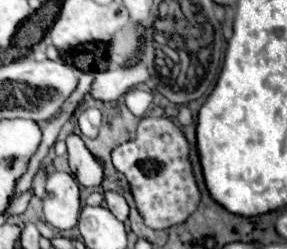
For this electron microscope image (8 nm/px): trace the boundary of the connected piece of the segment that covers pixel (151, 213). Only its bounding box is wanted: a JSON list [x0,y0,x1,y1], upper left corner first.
[112,117,200,229]

